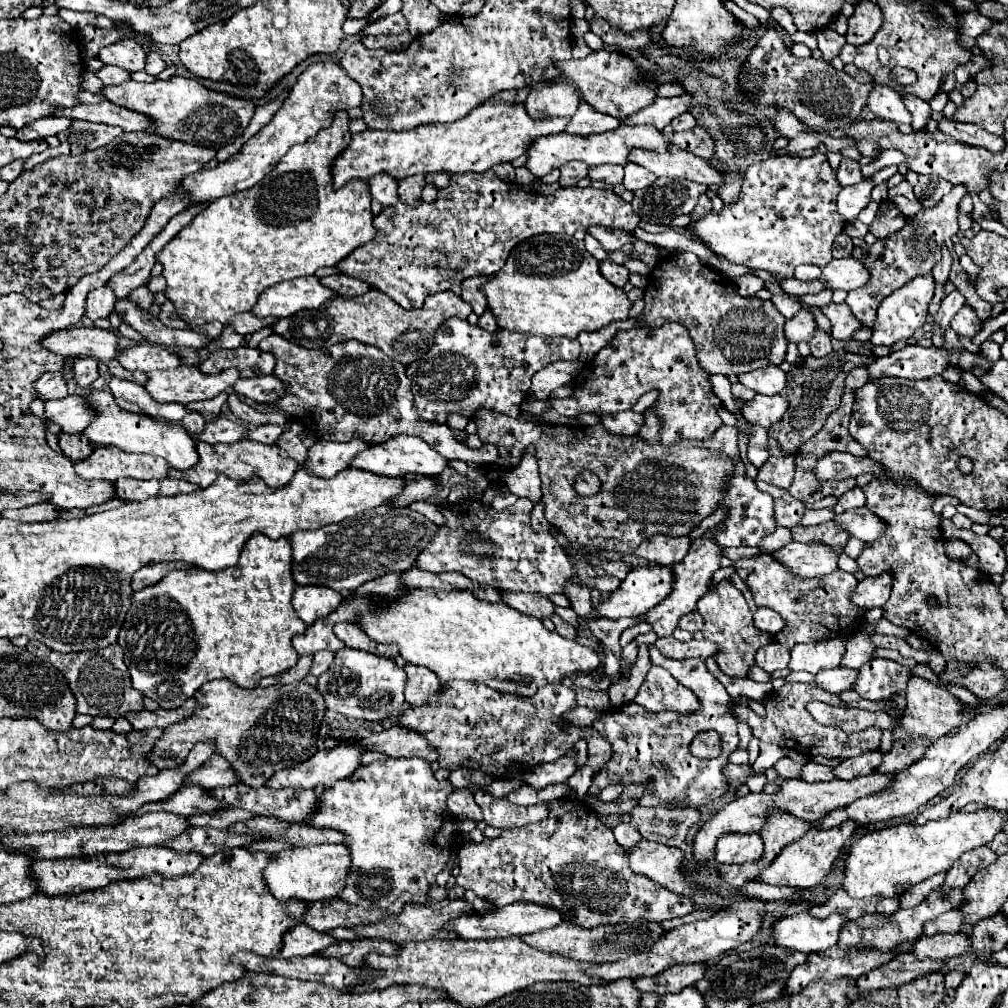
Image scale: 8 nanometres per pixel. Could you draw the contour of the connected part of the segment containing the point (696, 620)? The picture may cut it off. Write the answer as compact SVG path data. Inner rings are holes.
M694 610L694 612L686 614L686 616L682 616L678 626L684 628L684 630L688 630L688 632L698 632L698 630L704 628L704 622L702 622L702 616L698 614L698 610Z

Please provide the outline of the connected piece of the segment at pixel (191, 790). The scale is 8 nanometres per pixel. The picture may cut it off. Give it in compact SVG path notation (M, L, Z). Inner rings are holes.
M184 786L182 790L174 792L170 798L164 798L162 802L142 806L142 810L138 810L138 814L166 810L170 814L178 814L178 816L188 818L192 814L206 814L206 812L214 812L214 810L220 810L220 808L222 808L222 804L212 800L204 788Z

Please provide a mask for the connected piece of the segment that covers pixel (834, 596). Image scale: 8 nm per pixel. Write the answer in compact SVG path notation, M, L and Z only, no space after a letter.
M760 554L752 558L742 558L732 564L734 572L746 582L752 598L758 606L768 606L776 610L784 620L784 630L776 640L788 648L798 642L822 642L830 638L850 638L862 630L866 610L860 610L850 602L852 590L858 586L854 574L834 570L822 578L800 580L786 566L774 560L770 554Z

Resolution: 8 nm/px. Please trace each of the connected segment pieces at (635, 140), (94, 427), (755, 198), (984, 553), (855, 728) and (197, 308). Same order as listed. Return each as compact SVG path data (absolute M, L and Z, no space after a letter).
M618 126L618 130L602 132L602 134L590 134L590 136L574 136L574 134L552 134L552 136L542 136L534 138L530 142L530 154L526 154L526 168L532 172L534 178L546 176L550 170L560 168L566 162L572 160L582 160L590 166L600 166L600 164L628 164L628 152L632 148L646 148L654 152L666 152L670 142L664 138L662 132L658 132L654 126Z
M98 390L92 394L86 394L86 404L96 410L96 418L86 426L82 432L90 442L100 446L118 446L126 452L136 454L154 454L166 458L166 462L178 470L188 470L190 466L198 464L198 452L196 442L188 436L188 432L178 422L166 422L162 418L152 418L148 414L134 414L124 408L120 408L114 400L114 396L108 390Z
M820 152L808 158L770 156L746 168L736 202L724 206L720 212L708 212L698 222L688 224L686 230L698 236L714 254L734 264L792 278L796 266L809 264L822 268L830 262L836 236L846 226L836 210L840 190L836 172Z
M954 514L952 521L942 519L940 524L942 537L944 539L960 538L962 542L966 542L980 558L980 570L986 572L988 576L1003 574L1006 569L1006 556L1002 544L992 540L990 536L978 536L971 529L960 529L970 528L970 526L972 526L970 518L966 518L964 514Z
M808 702L806 710L814 716L814 720L822 726L836 726L846 734L862 732L870 726L880 730L896 730L898 720L890 718L886 712L864 712L848 706L830 706L824 702Z
M348 110L334 114L332 124L322 128L314 138L290 148L282 162L262 180L258 186L244 190L242 194L230 194L214 200L206 210L198 212L194 220L178 232L158 252L156 262L162 264L162 276L166 278L166 298L174 304L178 316L190 326L202 326L218 320L228 324L236 314L250 312L260 292L300 276L310 276L322 266L336 266L358 246L370 242L376 234L370 212L370 192L366 182L348 182L344 188L334 190L330 178L330 166L334 158L350 144L350 116Z

